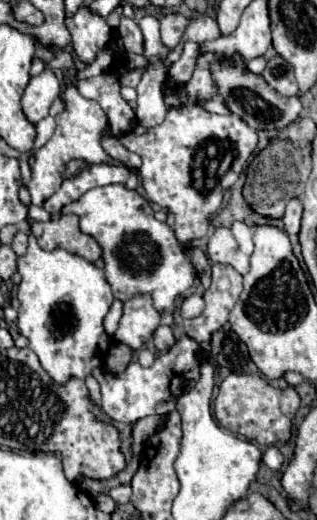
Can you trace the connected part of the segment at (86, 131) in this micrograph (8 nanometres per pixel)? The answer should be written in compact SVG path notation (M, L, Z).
M66 88L62 98L64 98L64 112L56 116L56 132L38 152L34 152L36 160L32 166L32 182L28 184L28 190L32 196L32 204L36 206L42 206L42 202L48 196L52 196L56 188L60 188L64 180L60 170L70 158L80 158L86 160L88 164L98 164L98 162L114 164L114 160L100 146L100 136L108 130L108 118L104 110L98 106L98 102L84 98L78 92L78 88Z

